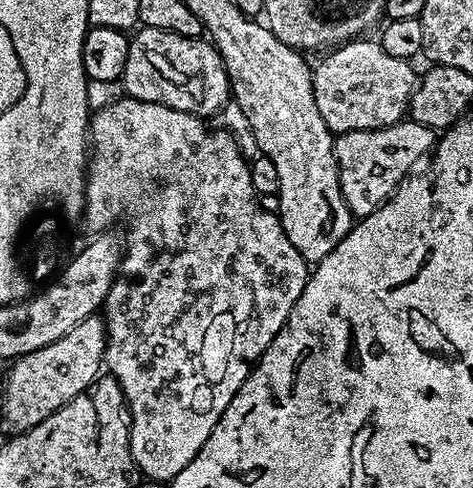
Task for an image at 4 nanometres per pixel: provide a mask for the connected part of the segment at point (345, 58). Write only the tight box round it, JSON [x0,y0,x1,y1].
[312,38,419,134]

